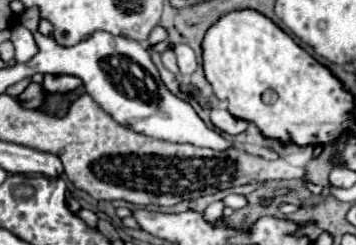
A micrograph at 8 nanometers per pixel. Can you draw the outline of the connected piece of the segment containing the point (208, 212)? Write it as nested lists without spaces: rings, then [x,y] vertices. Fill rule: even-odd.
[[[219,200],[219,202],[213,202],[211,206],[207,206],[203,210],[203,220],[205,222],[215,222],[215,220],[221,218],[221,214],[223,214],[223,202]]]

